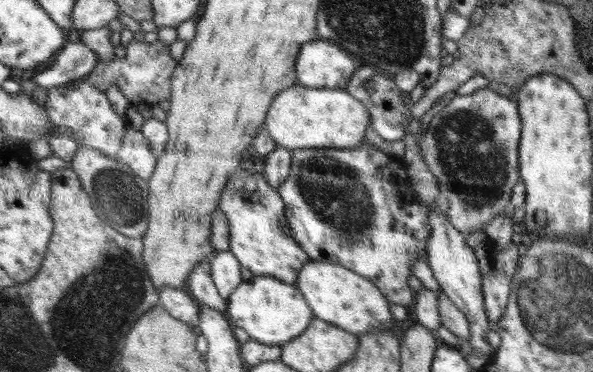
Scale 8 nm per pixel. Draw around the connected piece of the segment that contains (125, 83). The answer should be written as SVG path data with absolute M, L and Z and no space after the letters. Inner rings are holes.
M133 39L125 51L126 55L123 59L115 57L109 62L97 59L97 65L85 79L105 93L108 87L117 84L131 105L134 105L133 102L147 105L147 103L157 104L159 101L168 100L171 93L171 76L179 63L171 58L170 46L158 40L149 44L145 42L145 39L143 41Z

